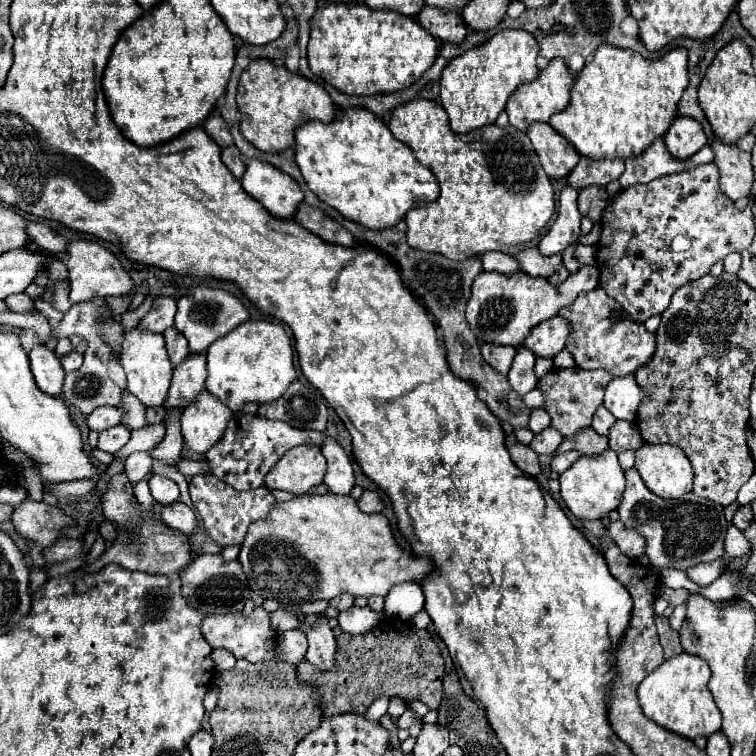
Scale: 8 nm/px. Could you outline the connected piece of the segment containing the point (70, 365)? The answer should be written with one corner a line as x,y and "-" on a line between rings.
70,352
70,354
64,354
62,356
62,366
66,372
72,372
72,370
78,370
82,366
82,354
78,352

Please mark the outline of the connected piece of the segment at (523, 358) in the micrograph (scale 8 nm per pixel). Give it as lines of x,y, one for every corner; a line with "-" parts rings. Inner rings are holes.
520,346
518,354
516,354
514,362
512,362
512,368
508,372
510,386
522,396
526,392
534,390
534,386
538,384
538,378
534,374
534,360
536,360
536,356
530,350
526,350
524,346

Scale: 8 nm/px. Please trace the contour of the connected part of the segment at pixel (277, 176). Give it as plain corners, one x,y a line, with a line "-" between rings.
250,158
242,176
242,188
278,218
292,218
304,194
298,182
270,162

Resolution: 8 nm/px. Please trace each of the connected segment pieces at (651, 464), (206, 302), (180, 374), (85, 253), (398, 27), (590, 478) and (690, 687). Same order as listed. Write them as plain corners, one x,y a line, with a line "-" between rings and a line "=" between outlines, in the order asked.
644,444
636,450
636,470
650,492
660,498
680,498
692,490
692,466
672,444
=
200,286
192,294
182,296
178,300
178,312
176,312
174,326
186,336
190,352
206,352
206,348
214,340
226,336
230,330
234,330
236,326
240,326
246,320
248,320
248,310
234,294
220,290
220,288
=
188,354
184,362
174,366
172,384
164,408
186,408
202,390
206,380
204,354
=
72,240
68,242
68,248
64,252
64,262
68,268
70,276
70,302
80,304
80,302
90,302
94,298
106,298
106,296
124,296
130,294
134,282
130,276
124,272
122,264
118,258
104,248
102,244
94,240
=
326,2
310,20
310,70
346,94
402,90
434,64
436,54
436,38
426,34
414,18
394,10
372,10
360,2
=
612,448
598,456
580,456
566,472
560,474
560,496
576,518
598,520
602,514
616,510
622,502
624,470
618,464
618,456
=
678,654
664,660
644,682
638,686
638,702
646,718
654,720
670,732
694,740
696,736
710,736
720,730
720,710
708,690
710,668
706,662
692,654

